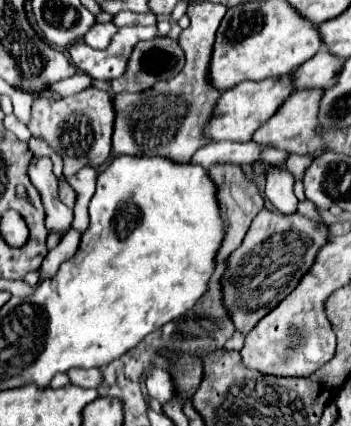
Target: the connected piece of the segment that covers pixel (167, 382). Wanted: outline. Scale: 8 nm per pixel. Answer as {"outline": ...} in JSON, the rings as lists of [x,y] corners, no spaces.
{"outline":[[[152,369],[146,379],[146,389],[152,399],[160,403],[170,403],[176,397],[176,387],[170,379],[170,375],[162,369]]]}

